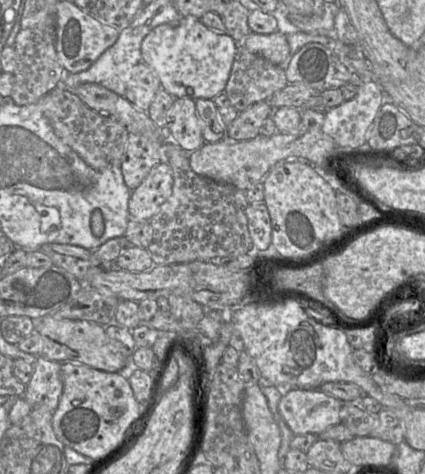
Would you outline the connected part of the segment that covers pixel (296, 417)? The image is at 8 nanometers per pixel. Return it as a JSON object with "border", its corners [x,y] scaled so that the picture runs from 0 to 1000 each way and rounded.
{"border":[[[746,819],[666,821],[654,867],[692,918],[751,918],[802,892],[807,850]]]}

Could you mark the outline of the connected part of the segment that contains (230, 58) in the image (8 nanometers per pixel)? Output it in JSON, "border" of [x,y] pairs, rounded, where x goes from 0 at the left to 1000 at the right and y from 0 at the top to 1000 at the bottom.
{"border":[[[454,34],[428,36],[421,44],[365,57],[332,95],[334,129],[374,162],[379,184],[412,209],[496,209],[527,196],[562,93],[536,72],[520,72],[485,57]]]}

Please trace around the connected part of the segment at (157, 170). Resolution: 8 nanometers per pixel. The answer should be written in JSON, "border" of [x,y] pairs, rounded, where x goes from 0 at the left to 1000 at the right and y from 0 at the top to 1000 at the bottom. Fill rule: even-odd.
{"border":[[[379,340],[332,388],[308,403],[301,447],[313,464],[353,464],[405,409],[409,380],[402,350]]]}

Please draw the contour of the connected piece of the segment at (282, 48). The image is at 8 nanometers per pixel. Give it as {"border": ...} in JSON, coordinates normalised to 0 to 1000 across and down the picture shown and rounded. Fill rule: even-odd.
{"border":[[[656,65],[626,74],[591,68],[572,97],[647,137],[668,139],[685,118],[675,78]]]}

